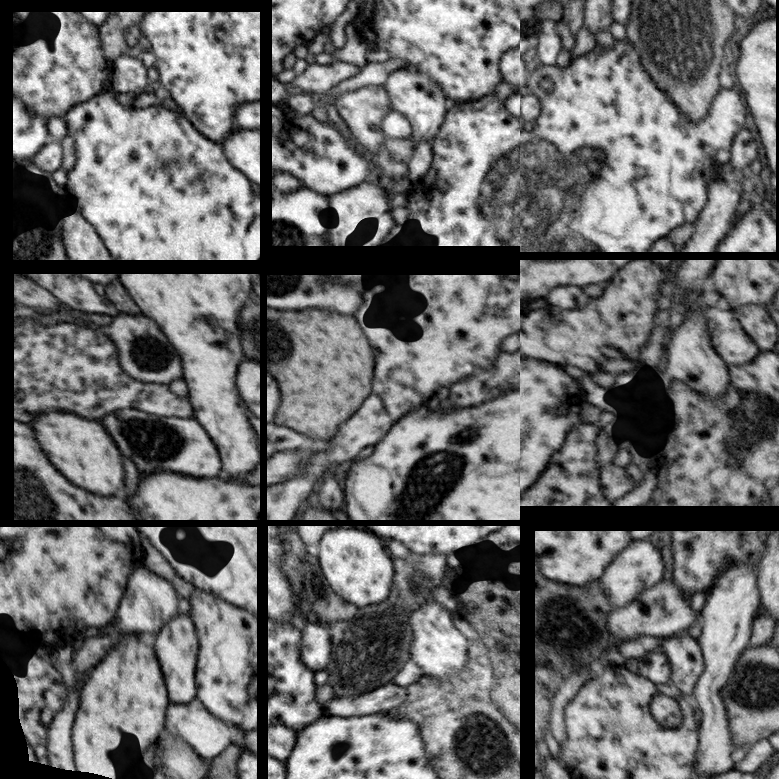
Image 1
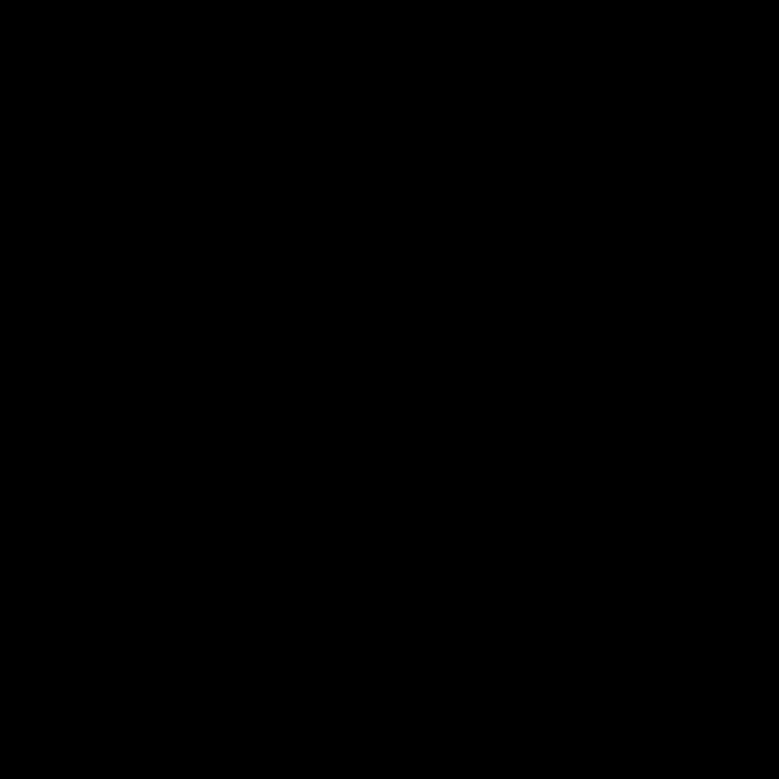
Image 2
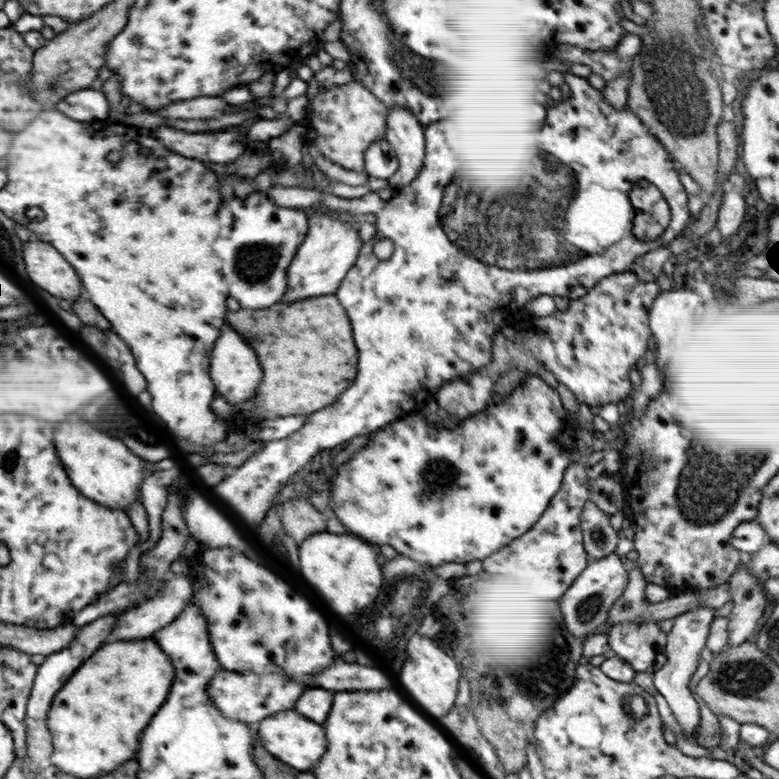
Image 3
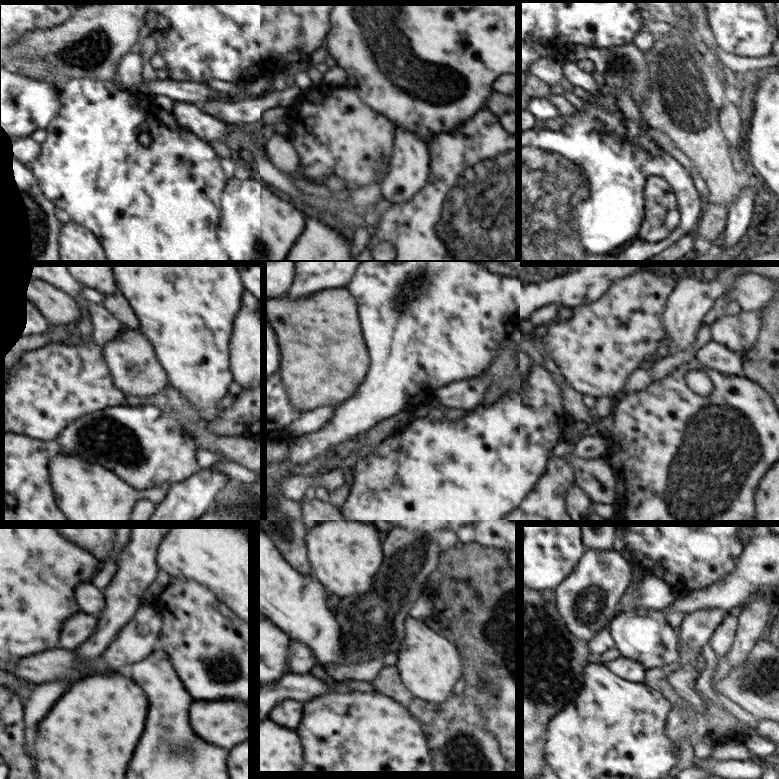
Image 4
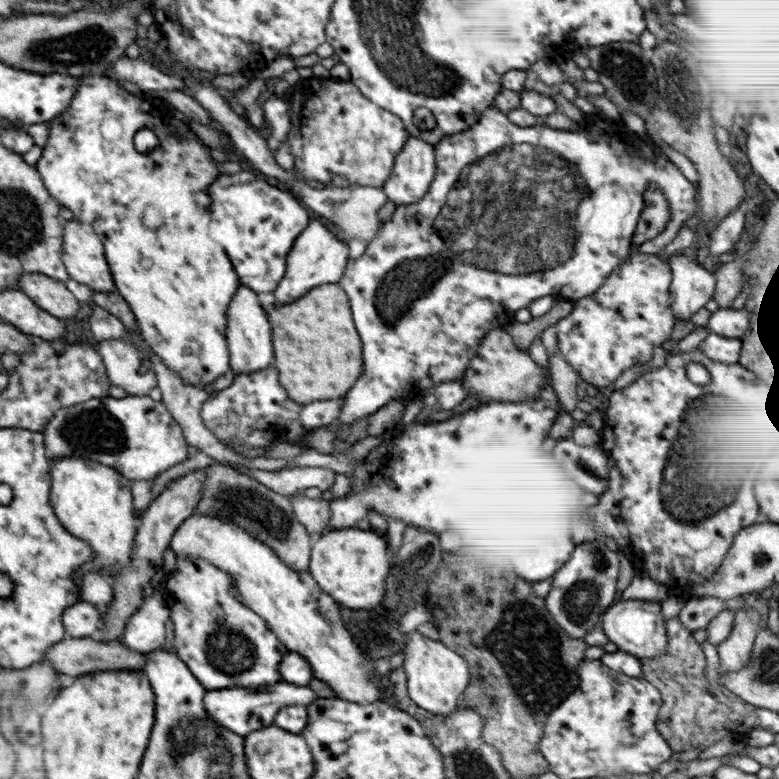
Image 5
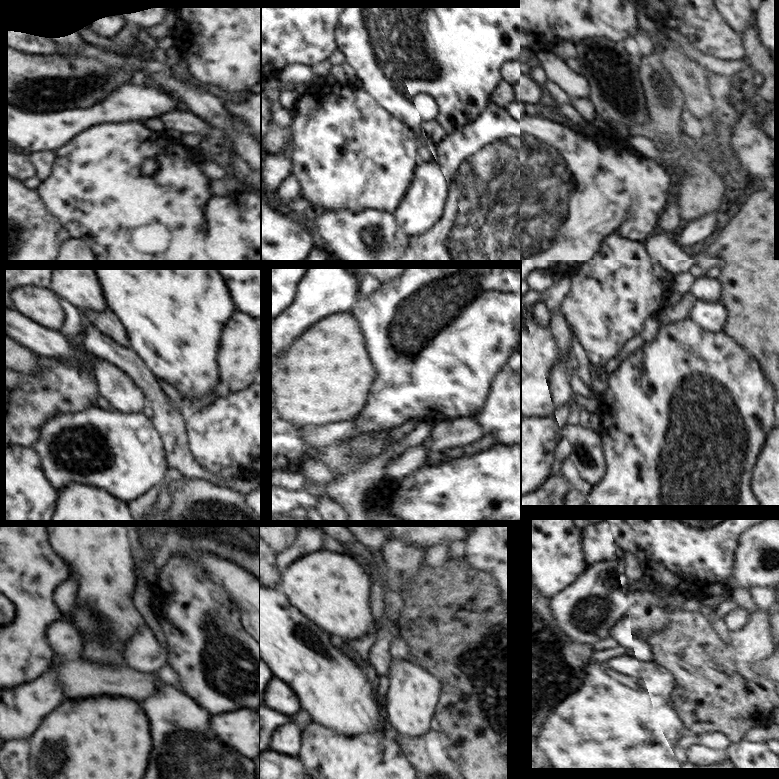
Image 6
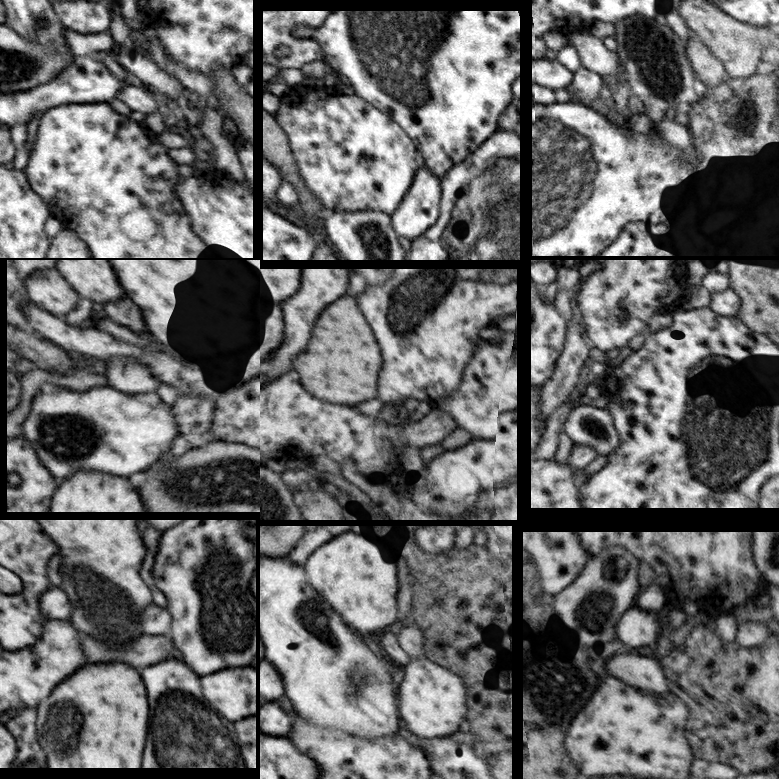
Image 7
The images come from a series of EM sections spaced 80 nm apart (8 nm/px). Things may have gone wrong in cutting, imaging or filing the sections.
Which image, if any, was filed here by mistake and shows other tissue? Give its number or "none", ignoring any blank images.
none

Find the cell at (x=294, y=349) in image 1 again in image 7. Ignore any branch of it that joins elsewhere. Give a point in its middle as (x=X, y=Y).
(x=341, y=368)

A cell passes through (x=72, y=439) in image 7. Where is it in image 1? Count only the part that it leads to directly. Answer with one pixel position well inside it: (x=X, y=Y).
(x=173, y=445)

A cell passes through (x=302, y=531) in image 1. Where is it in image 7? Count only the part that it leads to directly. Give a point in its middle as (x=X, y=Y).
(x=316, y=507)

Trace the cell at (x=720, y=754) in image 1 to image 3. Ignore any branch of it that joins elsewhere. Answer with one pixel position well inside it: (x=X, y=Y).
(x=688, y=639)

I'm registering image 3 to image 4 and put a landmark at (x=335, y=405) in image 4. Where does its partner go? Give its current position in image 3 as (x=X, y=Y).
(x=321, y=408)

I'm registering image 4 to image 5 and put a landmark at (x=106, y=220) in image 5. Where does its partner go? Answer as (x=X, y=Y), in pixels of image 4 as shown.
(x=107, y=225)

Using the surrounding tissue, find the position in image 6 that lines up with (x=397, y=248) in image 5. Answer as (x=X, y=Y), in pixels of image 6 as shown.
(x=418, y=276)

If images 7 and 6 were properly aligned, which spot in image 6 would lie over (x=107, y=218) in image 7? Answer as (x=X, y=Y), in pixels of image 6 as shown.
(x=121, y=230)

